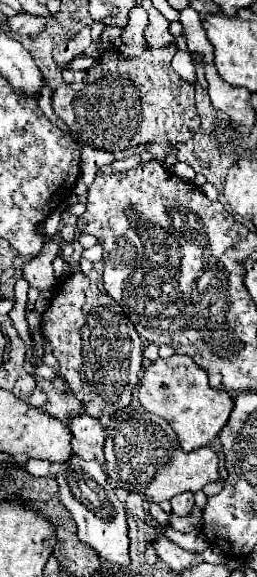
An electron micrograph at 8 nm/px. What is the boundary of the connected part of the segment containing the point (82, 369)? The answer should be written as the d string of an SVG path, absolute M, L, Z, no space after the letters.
M81 272L65 278L43 314L41 332L53 346L61 376L89 416L111 416L131 404L133 390L143 372L145 344L123 308L109 294L101 292L93 280Z

